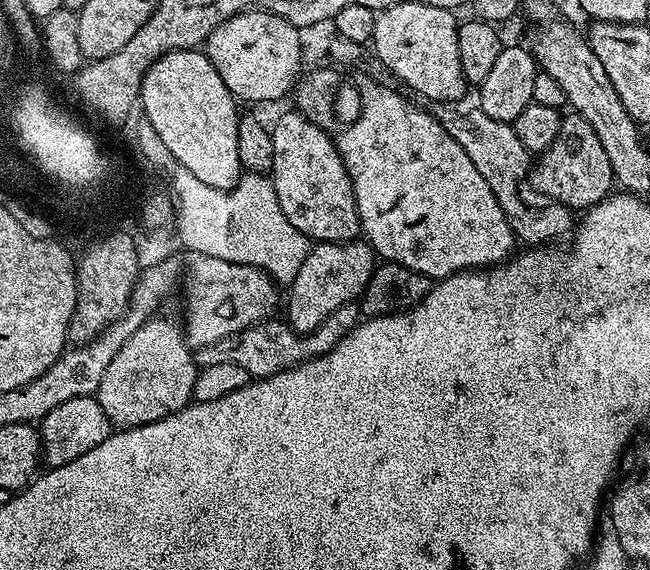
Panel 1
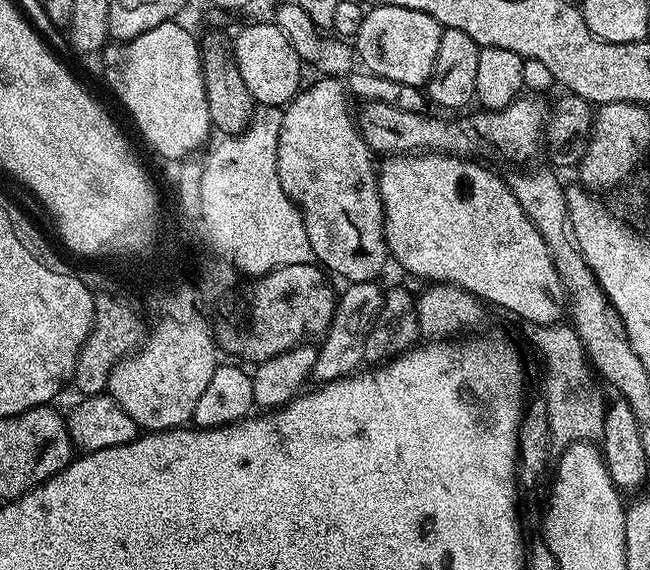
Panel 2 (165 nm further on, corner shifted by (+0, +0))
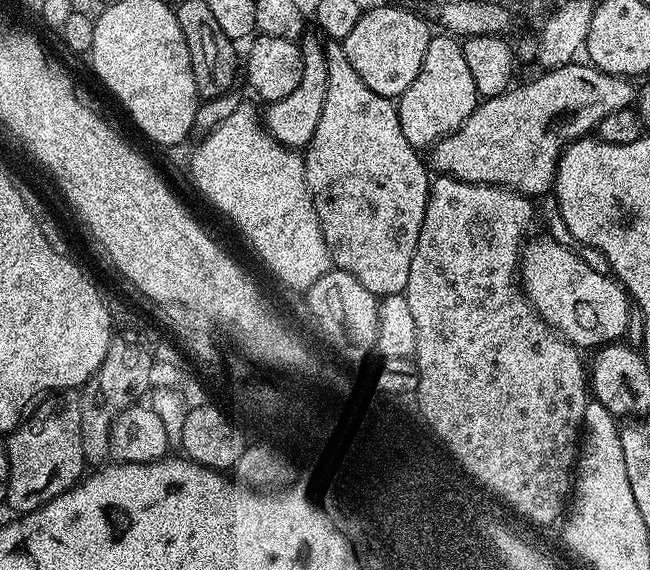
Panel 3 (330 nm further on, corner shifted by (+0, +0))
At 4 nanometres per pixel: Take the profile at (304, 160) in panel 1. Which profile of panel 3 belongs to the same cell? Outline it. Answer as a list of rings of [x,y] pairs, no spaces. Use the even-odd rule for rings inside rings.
[[[325,43],[324,53],[328,59],[330,82],[326,90],[326,106],[322,106],[322,118],[318,118],[318,126],[314,129],[314,136],[310,138],[308,147],[303,153],[308,189],[320,219],[322,234],[328,247],[331,263],[335,267],[341,268],[346,274],[358,278],[358,282],[362,282],[362,286],[366,286],[366,290],[370,290],[370,294],[374,294],[377,298],[398,296],[403,293],[406,278],[410,278],[410,258],[414,258],[414,246],[418,246],[418,234],[422,230],[422,218],[426,214],[426,206],[428,205],[430,168],[425,161],[424,164],[420,161],[421,153],[412,148],[410,142],[406,142],[406,134],[402,134],[402,122],[398,122],[396,104],[389,97],[374,94],[374,90],[370,90],[370,86],[366,86],[366,82],[362,82],[362,78],[358,78],[354,66],[350,66],[350,62],[346,58],[343,43]]]

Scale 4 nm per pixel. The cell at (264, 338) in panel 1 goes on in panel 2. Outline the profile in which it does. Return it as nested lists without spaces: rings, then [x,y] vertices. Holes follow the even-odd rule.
[[[367,280],[357,284],[349,283],[345,292],[338,296],[336,312],[332,316],[332,325],[328,327],[322,343],[319,345],[316,361],[312,367],[311,379],[320,384],[328,384],[341,376],[349,375],[361,367],[364,360],[364,347],[367,335],[379,314],[384,302],[385,293],[379,288],[376,280]]]

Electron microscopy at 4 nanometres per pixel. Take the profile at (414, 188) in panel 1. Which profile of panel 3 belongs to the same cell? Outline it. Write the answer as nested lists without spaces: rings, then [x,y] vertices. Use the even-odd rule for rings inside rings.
[[[547,239],[541,244],[527,245],[518,269],[522,287],[536,313],[581,350],[619,341],[628,328],[632,312],[634,316],[624,285],[611,275],[594,270],[579,251],[571,252],[567,243]]]

